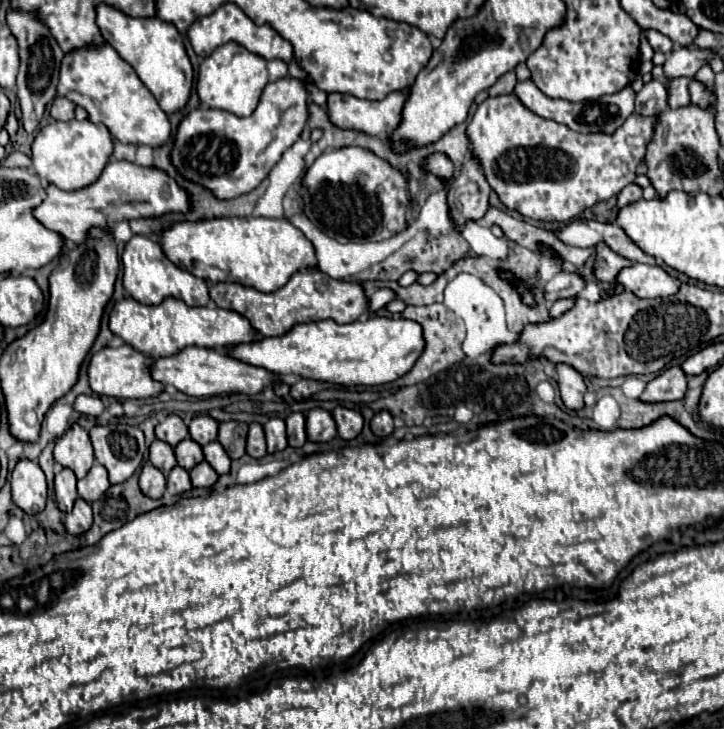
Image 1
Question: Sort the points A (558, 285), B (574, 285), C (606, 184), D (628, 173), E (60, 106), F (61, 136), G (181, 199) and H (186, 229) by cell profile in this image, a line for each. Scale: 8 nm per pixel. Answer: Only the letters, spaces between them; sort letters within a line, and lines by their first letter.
A B
C D
E
F
G
H

